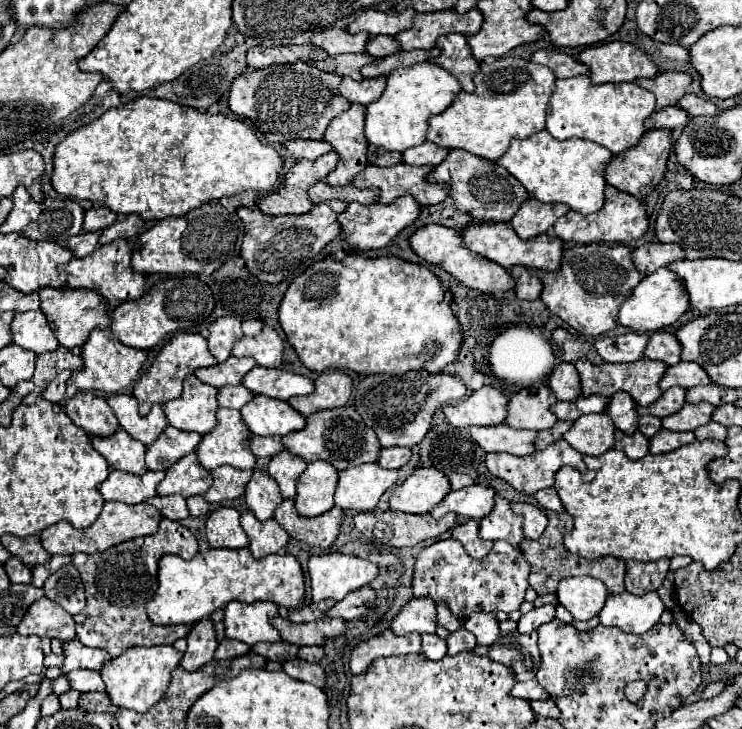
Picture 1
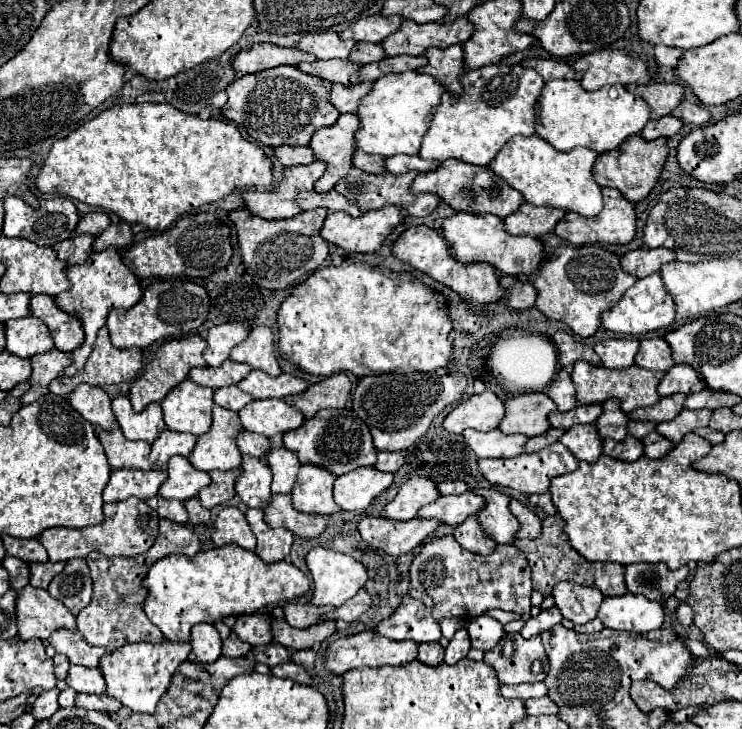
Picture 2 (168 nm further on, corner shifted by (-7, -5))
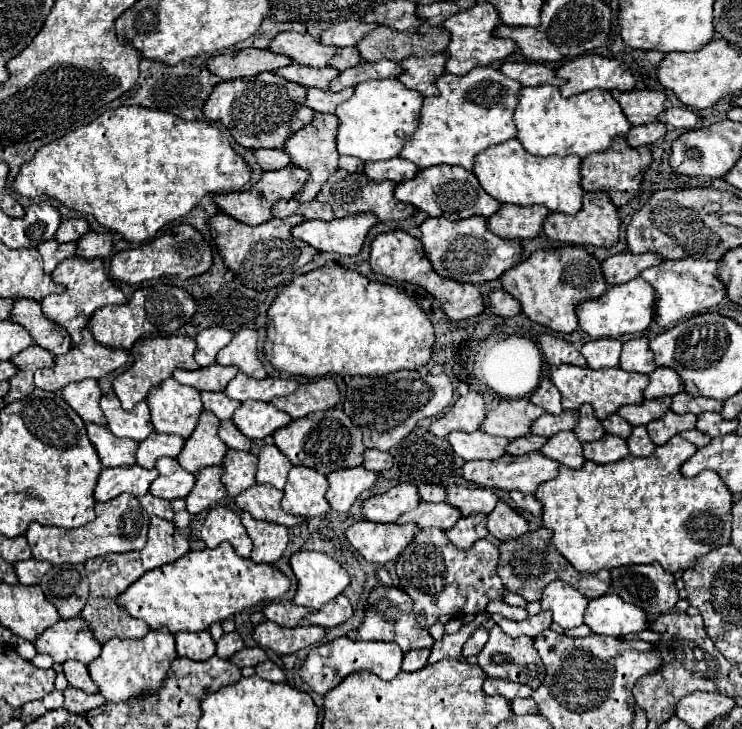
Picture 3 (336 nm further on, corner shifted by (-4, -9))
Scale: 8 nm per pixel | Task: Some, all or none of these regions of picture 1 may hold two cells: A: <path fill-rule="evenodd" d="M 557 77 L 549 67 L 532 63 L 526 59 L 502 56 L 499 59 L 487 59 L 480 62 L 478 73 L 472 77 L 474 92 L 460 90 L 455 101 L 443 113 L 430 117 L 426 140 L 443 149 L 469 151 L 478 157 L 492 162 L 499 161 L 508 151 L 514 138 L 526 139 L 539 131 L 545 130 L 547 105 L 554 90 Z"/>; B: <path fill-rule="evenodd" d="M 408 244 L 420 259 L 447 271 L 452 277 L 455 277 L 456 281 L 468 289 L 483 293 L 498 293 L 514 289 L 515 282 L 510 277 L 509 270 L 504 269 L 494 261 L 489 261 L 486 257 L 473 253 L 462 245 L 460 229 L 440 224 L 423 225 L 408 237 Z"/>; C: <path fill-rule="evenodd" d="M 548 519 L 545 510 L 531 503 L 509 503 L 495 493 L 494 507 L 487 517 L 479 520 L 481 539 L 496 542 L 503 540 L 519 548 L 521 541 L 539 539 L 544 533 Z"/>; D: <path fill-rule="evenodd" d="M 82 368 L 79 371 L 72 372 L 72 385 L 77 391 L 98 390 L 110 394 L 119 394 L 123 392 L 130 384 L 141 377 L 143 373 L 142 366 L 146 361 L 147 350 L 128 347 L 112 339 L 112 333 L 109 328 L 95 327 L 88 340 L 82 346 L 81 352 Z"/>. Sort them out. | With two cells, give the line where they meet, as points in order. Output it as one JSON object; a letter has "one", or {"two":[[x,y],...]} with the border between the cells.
{"A":"one","B":"one","C":{"two":[[511,504],[510,508],[522,518],[521,531],[525,537]]},"D":"one"}

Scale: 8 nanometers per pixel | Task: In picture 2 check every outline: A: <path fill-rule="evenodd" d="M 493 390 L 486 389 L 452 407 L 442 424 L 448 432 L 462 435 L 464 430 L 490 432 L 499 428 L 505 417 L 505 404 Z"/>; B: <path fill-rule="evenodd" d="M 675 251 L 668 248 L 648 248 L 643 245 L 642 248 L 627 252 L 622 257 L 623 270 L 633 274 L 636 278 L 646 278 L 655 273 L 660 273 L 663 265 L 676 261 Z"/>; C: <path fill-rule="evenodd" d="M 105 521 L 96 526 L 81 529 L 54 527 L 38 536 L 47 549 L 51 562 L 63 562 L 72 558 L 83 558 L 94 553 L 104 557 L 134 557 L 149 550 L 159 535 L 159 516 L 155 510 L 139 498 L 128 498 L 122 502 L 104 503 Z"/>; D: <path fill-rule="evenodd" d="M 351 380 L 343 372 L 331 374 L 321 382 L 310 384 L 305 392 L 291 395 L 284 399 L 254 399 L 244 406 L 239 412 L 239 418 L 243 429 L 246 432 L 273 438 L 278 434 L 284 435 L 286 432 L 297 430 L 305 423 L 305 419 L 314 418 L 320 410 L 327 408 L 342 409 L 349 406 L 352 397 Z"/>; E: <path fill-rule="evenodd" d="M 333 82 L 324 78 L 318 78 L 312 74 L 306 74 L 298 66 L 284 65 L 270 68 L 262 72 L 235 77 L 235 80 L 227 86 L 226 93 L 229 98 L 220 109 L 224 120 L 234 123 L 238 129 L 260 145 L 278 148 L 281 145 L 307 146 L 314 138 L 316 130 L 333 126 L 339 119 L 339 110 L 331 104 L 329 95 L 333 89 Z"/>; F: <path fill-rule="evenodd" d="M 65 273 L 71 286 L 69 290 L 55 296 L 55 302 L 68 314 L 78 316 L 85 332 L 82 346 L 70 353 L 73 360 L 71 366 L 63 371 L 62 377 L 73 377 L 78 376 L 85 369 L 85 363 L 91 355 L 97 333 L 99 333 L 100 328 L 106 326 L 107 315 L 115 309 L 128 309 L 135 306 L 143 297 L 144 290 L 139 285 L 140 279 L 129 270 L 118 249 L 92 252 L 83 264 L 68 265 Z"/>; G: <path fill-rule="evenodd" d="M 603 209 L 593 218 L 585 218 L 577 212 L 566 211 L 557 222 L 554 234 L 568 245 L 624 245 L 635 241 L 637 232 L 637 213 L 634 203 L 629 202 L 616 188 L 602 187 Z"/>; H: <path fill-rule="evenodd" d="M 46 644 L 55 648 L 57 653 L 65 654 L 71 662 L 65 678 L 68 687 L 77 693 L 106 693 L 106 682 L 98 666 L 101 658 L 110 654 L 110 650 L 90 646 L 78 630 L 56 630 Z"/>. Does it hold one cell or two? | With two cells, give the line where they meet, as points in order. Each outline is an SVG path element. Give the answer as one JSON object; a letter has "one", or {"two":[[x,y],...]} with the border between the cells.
{"A":"one","B":"one","C":"one","D":{"two":[[284,398],[290,405],[294,405],[305,418]]},"E":"one","F":"one","G":"one","H":{"two":[[72,665],[77,664],[84,665],[87,668],[97,668]]}}

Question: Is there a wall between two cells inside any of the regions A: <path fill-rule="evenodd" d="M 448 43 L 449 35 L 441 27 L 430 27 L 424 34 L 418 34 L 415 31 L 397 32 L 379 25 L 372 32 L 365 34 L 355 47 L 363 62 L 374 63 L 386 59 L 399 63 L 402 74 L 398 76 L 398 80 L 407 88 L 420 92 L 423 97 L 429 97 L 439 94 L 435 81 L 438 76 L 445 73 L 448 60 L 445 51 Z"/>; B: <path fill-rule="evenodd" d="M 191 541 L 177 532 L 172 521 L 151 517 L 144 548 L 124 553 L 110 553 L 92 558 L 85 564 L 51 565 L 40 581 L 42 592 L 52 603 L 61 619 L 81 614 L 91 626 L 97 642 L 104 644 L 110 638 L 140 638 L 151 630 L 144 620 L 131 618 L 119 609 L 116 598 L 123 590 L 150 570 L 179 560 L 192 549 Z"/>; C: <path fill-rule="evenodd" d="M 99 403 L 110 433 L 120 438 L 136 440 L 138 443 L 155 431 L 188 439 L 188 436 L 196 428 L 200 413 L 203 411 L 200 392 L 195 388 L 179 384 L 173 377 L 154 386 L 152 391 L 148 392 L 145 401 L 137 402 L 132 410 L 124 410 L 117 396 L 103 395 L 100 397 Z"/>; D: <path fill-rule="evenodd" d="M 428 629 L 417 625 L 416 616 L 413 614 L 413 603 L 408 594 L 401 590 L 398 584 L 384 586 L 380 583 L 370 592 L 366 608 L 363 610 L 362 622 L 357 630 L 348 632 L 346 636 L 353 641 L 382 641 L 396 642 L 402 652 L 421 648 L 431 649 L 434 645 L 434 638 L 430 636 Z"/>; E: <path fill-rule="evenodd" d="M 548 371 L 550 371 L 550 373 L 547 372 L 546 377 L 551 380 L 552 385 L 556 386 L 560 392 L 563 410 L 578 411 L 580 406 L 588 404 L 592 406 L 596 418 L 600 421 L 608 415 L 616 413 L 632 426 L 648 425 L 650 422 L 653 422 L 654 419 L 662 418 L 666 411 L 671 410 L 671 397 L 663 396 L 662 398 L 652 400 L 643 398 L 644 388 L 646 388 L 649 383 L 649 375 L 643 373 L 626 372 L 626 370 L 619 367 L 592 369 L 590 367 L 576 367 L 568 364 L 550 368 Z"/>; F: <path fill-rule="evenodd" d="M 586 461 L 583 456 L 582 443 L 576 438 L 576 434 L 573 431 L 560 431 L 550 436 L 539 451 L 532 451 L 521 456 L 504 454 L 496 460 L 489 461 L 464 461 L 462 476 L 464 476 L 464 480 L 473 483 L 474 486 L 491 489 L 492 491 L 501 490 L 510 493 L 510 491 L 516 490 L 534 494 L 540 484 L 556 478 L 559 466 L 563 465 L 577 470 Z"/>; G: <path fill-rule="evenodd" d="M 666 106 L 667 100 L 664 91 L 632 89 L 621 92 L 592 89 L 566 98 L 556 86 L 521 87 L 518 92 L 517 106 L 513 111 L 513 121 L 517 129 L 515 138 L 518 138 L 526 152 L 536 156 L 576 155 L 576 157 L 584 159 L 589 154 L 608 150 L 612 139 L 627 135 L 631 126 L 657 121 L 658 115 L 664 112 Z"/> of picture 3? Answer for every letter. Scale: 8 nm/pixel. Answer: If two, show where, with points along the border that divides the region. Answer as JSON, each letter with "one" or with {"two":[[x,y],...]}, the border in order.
{"A":{"two":[[444,51],[427,56],[408,56],[399,63]]},"B":{"two":[[84,564],[88,580],[88,597],[81,609],[81,613]]},"C":{"two":[[145,400],[149,411],[150,423],[155,430]]},"D":"one","E":{"two":[[644,400],[635,404],[622,405],[614,412]]},"F":{"two":[[538,451],[547,457],[552,457],[561,464]]},"G":{"two":[[611,91],[611,96],[631,125]]}}

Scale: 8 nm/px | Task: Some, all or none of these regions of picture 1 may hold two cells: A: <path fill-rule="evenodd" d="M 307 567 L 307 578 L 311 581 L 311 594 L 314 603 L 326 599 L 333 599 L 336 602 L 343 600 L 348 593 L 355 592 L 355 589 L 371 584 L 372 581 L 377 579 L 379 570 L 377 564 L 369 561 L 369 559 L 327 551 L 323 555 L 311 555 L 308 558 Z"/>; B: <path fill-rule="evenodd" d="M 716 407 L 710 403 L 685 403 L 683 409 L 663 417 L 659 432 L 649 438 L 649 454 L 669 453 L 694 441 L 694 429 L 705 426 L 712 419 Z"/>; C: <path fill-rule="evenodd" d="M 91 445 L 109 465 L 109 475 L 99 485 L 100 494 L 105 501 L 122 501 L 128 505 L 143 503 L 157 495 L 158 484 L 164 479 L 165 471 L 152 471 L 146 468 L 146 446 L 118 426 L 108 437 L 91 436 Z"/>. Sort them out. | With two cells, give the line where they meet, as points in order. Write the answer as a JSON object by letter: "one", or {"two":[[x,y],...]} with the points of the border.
{"A":"one","B":{"two":[[662,428],[674,431],[690,430],[693,432]]},"C":{"two":[[149,470],[141,474],[117,469],[110,471]]}}

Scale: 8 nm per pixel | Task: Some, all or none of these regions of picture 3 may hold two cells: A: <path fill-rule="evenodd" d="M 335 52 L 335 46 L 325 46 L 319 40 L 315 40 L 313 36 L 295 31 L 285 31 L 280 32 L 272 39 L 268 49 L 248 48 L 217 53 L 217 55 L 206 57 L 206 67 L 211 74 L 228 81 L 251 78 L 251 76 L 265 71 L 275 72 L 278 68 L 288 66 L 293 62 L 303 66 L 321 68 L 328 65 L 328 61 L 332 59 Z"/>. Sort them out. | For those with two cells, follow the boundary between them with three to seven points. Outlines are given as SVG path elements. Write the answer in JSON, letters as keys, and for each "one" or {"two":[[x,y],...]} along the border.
{"A":{"two":[[268,49],[275,53],[282,53],[293,61]]}}

